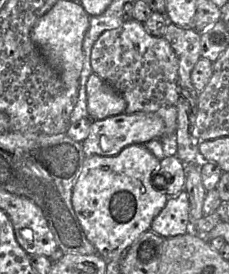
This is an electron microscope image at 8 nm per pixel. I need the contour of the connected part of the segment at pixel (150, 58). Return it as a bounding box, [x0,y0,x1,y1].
[91,19,178,136]

